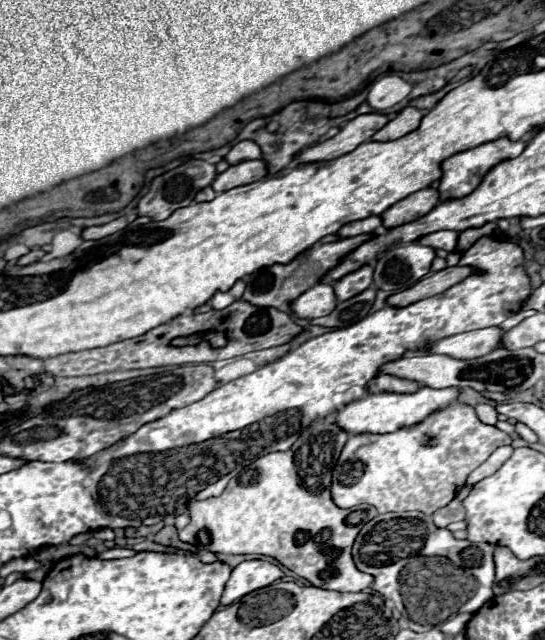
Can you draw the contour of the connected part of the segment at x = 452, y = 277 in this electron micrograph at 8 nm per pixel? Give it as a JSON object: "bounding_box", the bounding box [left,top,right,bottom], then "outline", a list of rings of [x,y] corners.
{"bounding_box":[389,266,475,308],"outline":[[[451,266],[451,268],[441,270],[441,272],[433,272],[433,274],[425,276],[423,280],[419,280],[415,286],[411,286],[411,288],[399,292],[399,294],[389,296],[389,304],[397,306],[397,308],[409,306],[409,304],[419,302],[423,298],[445,292],[447,288],[459,284],[461,280],[465,280],[471,274],[475,274],[475,270],[469,268],[469,266]]]}

